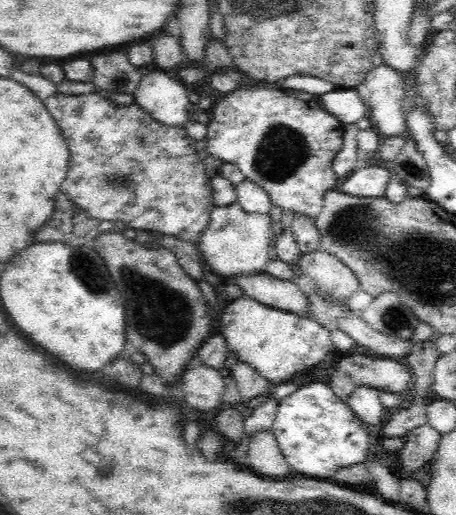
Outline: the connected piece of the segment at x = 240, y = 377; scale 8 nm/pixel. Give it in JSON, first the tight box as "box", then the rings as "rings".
{"box":[230,360,275,401],"rings":[[[237,360],[234,368],[230,371],[231,376],[237,382],[237,388],[242,401],[249,401],[256,396],[266,395],[274,390],[275,384],[268,382],[256,372],[249,364]]]}

